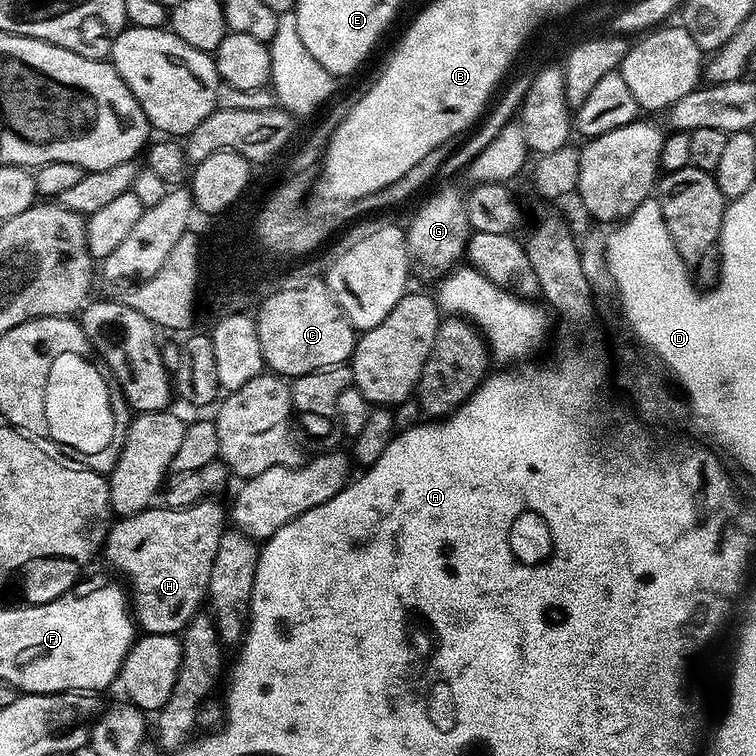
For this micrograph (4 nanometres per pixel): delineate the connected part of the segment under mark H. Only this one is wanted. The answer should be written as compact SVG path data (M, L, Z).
M209 498L199 500L189 508L149 506L138 514L117 519L109 527L108 539L102 549L103 555L108 555L109 562L128 579L126 588L130 593L130 608L134 613L135 623L145 633L171 636L183 633L187 624L201 611L208 595L210 566L214 566L218 542L226 531L226 508L220 502L219 499Z

